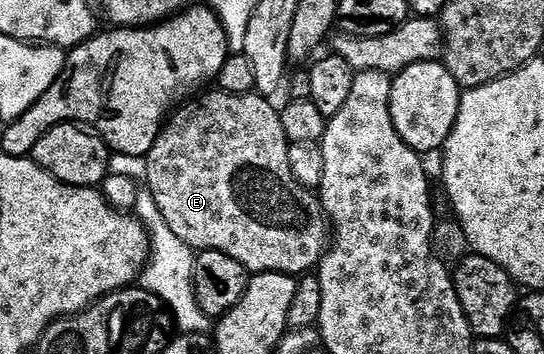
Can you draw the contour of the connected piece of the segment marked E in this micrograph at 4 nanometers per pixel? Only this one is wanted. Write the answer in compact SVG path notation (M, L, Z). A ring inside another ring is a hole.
M215 90L209 96L201 95L191 102L175 109L171 113L170 119L165 123L160 136L154 142L154 146L146 157L146 181L148 180L147 191L152 197L152 201L158 206L158 210L164 215L164 221L174 234L184 245L200 252L221 252L234 262L238 262L249 273L259 274L262 272L287 272L289 274L301 274L317 267L320 261L326 255L328 244L328 232L324 229L324 220L326 221L326 212L323 207L316 205L315 195L304 194L308 196L296 196L302 192L301 185L296 183L296 175L292 173L288 150L290 141L282 122L280 121L280 112L278 108L272 105L271 99L265 98L259 94L249 94L246 96L235 96L223 90Z

